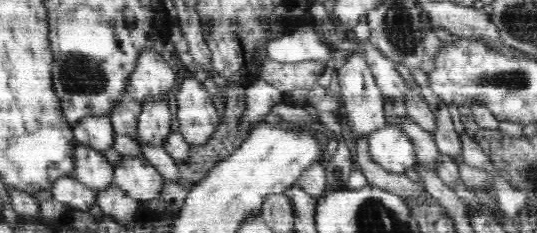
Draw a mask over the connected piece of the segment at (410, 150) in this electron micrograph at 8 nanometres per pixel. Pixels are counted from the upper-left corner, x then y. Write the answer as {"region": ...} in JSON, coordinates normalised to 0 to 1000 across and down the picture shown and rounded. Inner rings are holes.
{"region":[[[717,536],[685,579],[687,657],[698,700],[728,742],[750,747],[777,691],[771,622],[747,554]]]}

